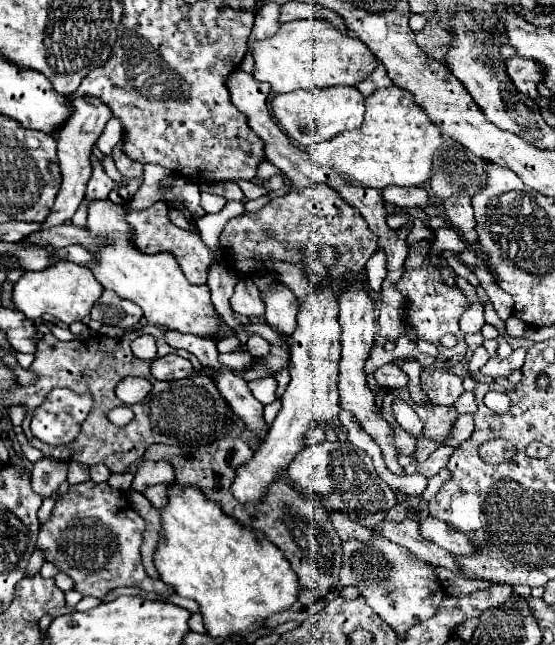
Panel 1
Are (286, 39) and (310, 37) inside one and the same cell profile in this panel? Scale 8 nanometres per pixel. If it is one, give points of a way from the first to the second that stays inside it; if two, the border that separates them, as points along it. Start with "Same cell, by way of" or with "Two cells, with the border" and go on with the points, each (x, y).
Same cell, by way of (298, 38)

